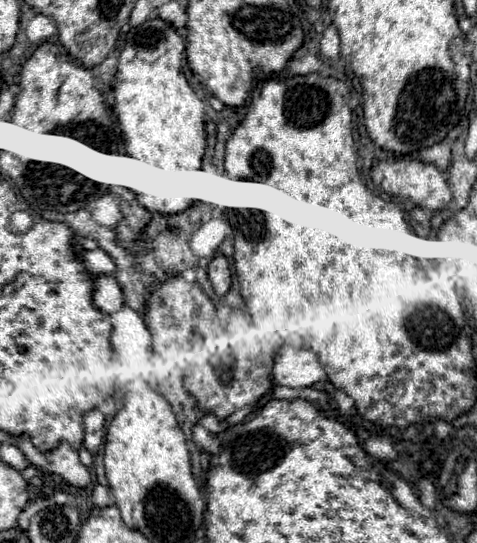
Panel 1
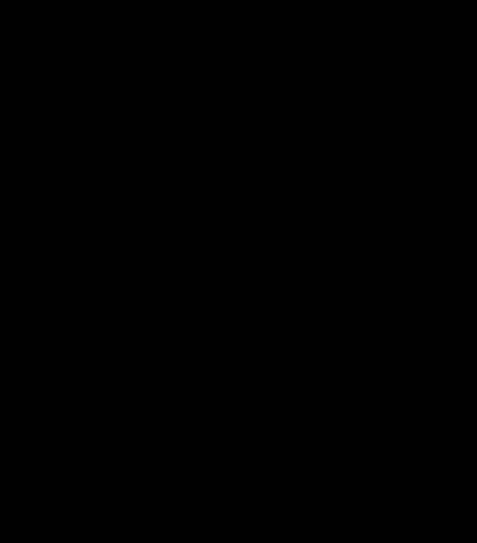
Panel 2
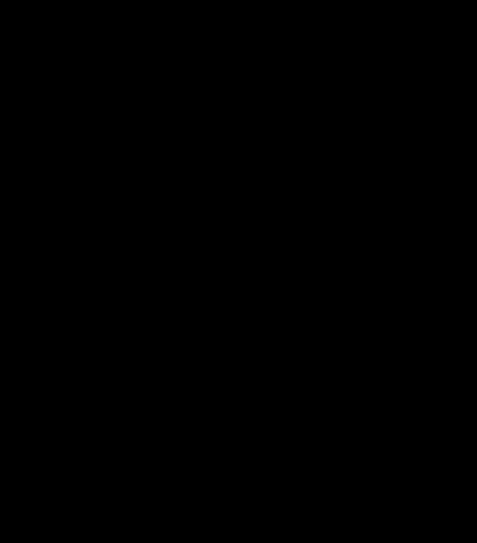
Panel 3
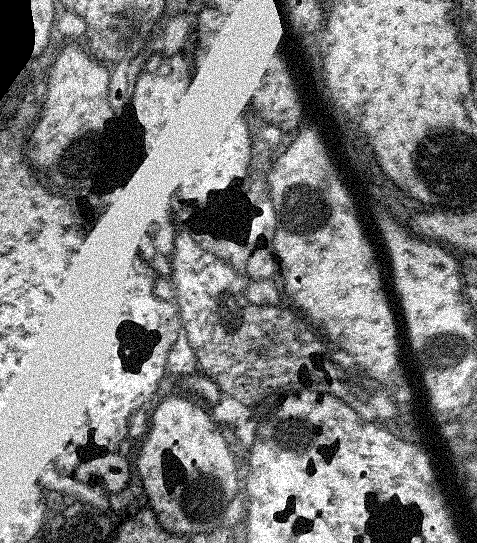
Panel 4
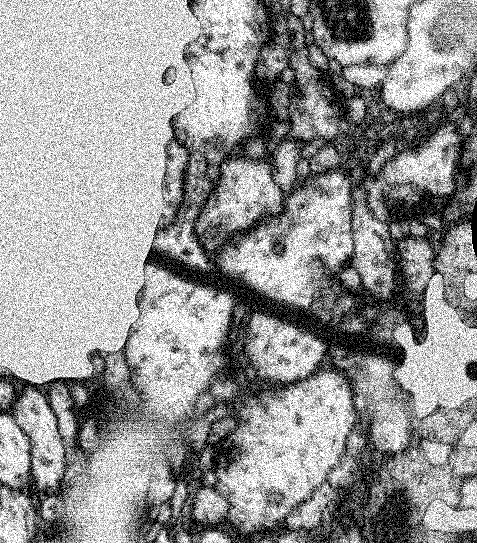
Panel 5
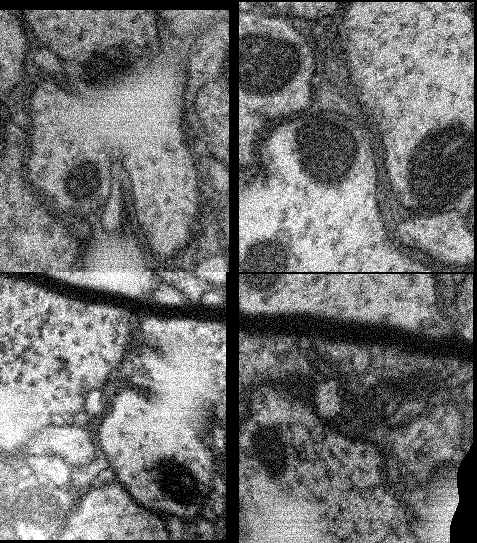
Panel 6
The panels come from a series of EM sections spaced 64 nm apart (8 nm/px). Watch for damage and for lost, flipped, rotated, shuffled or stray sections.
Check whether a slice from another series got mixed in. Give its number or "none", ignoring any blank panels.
5

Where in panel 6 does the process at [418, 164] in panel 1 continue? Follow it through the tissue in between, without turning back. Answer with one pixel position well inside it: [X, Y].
[447, 237]

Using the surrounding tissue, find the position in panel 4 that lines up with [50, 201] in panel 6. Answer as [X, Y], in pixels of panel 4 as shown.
[45, 178]

